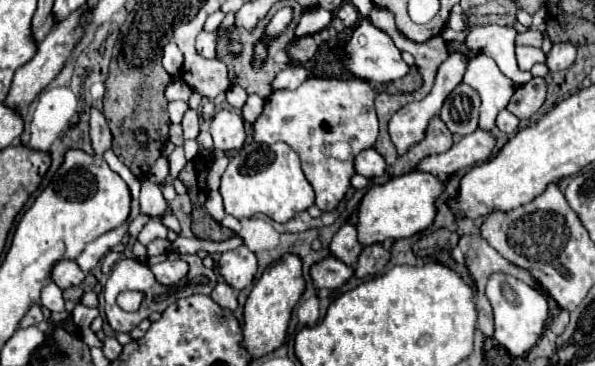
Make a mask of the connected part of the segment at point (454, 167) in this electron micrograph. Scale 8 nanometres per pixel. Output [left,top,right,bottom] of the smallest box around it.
[415,129,495,179]

